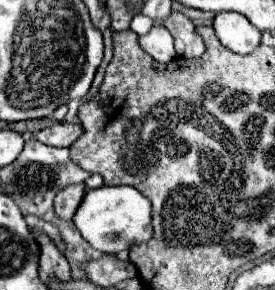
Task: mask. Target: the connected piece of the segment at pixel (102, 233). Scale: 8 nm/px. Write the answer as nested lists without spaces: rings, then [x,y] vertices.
[[[100,186],[88,190],[82,204],[78,206],[72,222],[78,232],[88,240],[90,246],[104,254],[118,254],[132,248],[134,244],[144,244],[152,238],[152,204],[136,188],[130,186]]]

